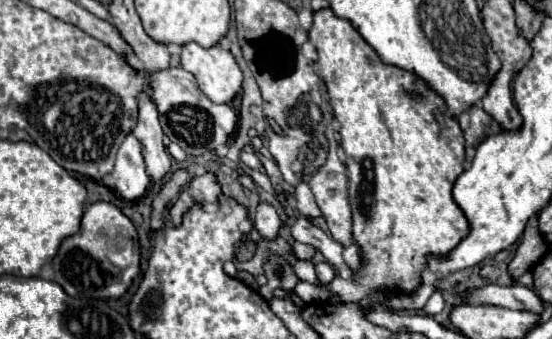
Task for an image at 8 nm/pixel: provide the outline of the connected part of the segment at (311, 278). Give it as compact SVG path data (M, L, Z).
M298 259L298 261L294 263L294 271L296 271L296 275L298 275L302 281L320 285L320 281L316 279L316 273L314 273L314 263L312 263L310 259Z

